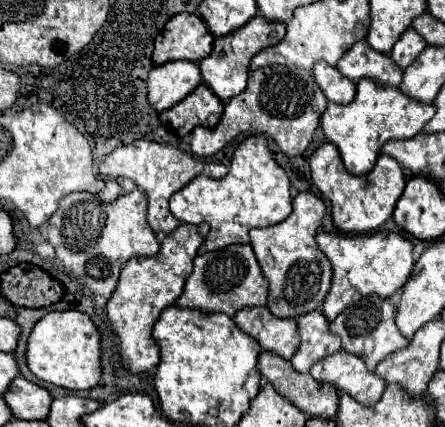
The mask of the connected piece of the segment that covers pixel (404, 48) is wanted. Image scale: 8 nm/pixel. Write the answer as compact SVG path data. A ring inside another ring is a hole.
M406 29L400 39L396 41L394 49L390 51L390 57L392 61L400 67L400 69L406 69L408 65L412 65L412 61L420 55L420 51L426 47L426 43L420 39L420 35L412 29Z

